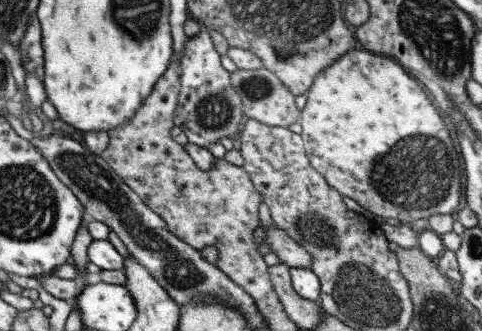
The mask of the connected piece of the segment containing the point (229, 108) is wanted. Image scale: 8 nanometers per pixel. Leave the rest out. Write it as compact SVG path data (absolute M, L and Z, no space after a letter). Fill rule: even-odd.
M208 30L199 31L195 36L185 40L184 47L178 58L180 67L179 91L173 111L174 126L179 127L187 137L187 144L195 144L208 148L209 144L217 143L220 138L233 138L243 122L241 100L231 87L229 73L221 66L220 54L214 49Z

